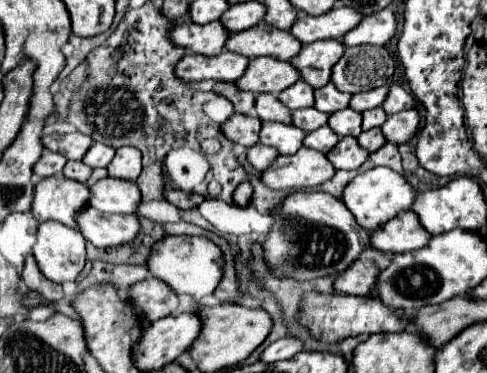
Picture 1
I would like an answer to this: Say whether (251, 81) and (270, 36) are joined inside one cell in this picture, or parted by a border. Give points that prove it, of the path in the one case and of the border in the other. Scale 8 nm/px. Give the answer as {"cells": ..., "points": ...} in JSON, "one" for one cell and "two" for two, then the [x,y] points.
{"cells":"two","points":[[250,60],[260,57],[268,57],[275,58],[284,62],[291,62]]}

